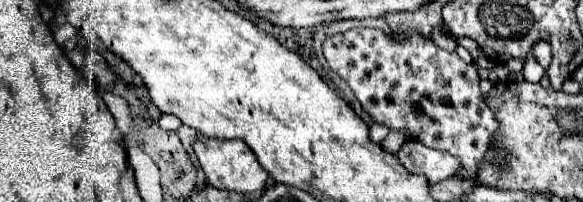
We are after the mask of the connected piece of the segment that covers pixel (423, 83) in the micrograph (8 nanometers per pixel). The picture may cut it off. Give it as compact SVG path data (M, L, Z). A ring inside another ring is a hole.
M352 29L324 43L324 57L332 71L348 81L362 107L376 123L406 129L410 139L446 151L460 159L462 179L476 179L478 163L498 129L494 113L478 89L478 73L454 51L444 51L428 39L406 31L408 41L388 39L378 29Z

